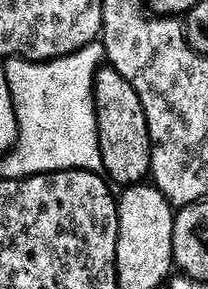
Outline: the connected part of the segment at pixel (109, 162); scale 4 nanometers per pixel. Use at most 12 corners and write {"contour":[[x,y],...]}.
{"contour":[[95,75],[95,116],[110,182],[142,184],[151,138],[133,85]]}

